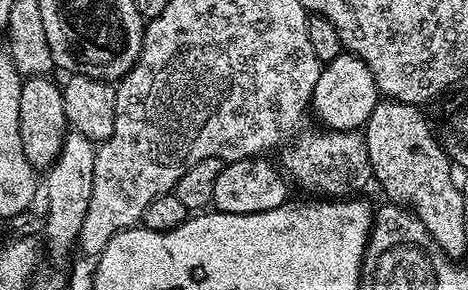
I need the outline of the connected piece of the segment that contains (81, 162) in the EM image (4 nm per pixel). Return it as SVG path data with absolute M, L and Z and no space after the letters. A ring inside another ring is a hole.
M69 131L62 143L61 153L46 171L48 182L43 182L43 196L49 199L49 215L46 224L48 241L56 249L68 249L80 240L82 222L86 219L86 207L90 207L90 195L94 191L94 159L97 146L86 135Z

